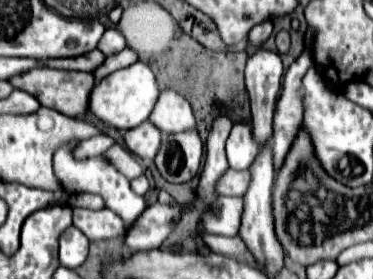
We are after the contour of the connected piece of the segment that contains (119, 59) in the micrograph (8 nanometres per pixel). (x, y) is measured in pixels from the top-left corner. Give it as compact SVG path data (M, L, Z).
M126 47L124 51L106 57L106 63L102 63L102 67L98 67L98 71L94 71L94 77L100 81L102 77L110 75L112 71L122 69L122 67L128 67L128 65L132 65L132 63L136 63L136 61L138 61L138 53L136 53L134 49L128 49L128 47Z

